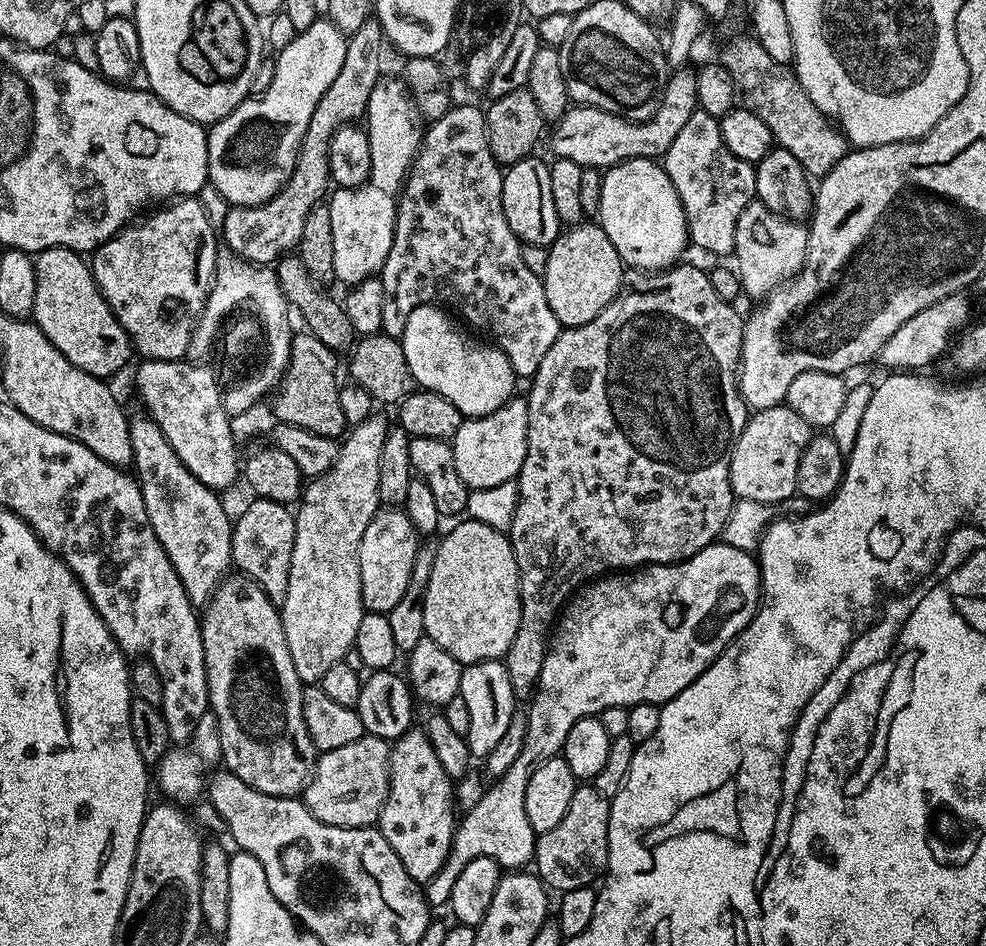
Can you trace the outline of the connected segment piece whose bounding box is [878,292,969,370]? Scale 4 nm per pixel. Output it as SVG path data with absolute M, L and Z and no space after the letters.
M956 292L953 296L926 306L926 310L918 310L918 314L910 318L910 322L902 322L902 326L898 326L894 334L890 334L890 342L882 346L879 363L884 363L888 370L924 370L927 369L924 368L927 364L934 363L940 355L941 359L949 351L957 333L969 323L966 297L964 292Z

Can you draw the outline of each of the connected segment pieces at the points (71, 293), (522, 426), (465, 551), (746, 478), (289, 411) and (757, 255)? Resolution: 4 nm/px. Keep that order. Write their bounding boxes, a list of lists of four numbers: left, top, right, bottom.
[[31,248,134,378],[450,398,528,490],[424,519,520,665],[730,403,813,506],[271,330,346,438],[734,202,808,298]]

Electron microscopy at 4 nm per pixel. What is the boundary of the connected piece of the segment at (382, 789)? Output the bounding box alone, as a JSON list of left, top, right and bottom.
[304,735,389,828]

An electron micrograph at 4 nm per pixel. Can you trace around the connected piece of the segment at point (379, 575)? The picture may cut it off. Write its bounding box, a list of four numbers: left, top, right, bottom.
[360,506,418,614]

